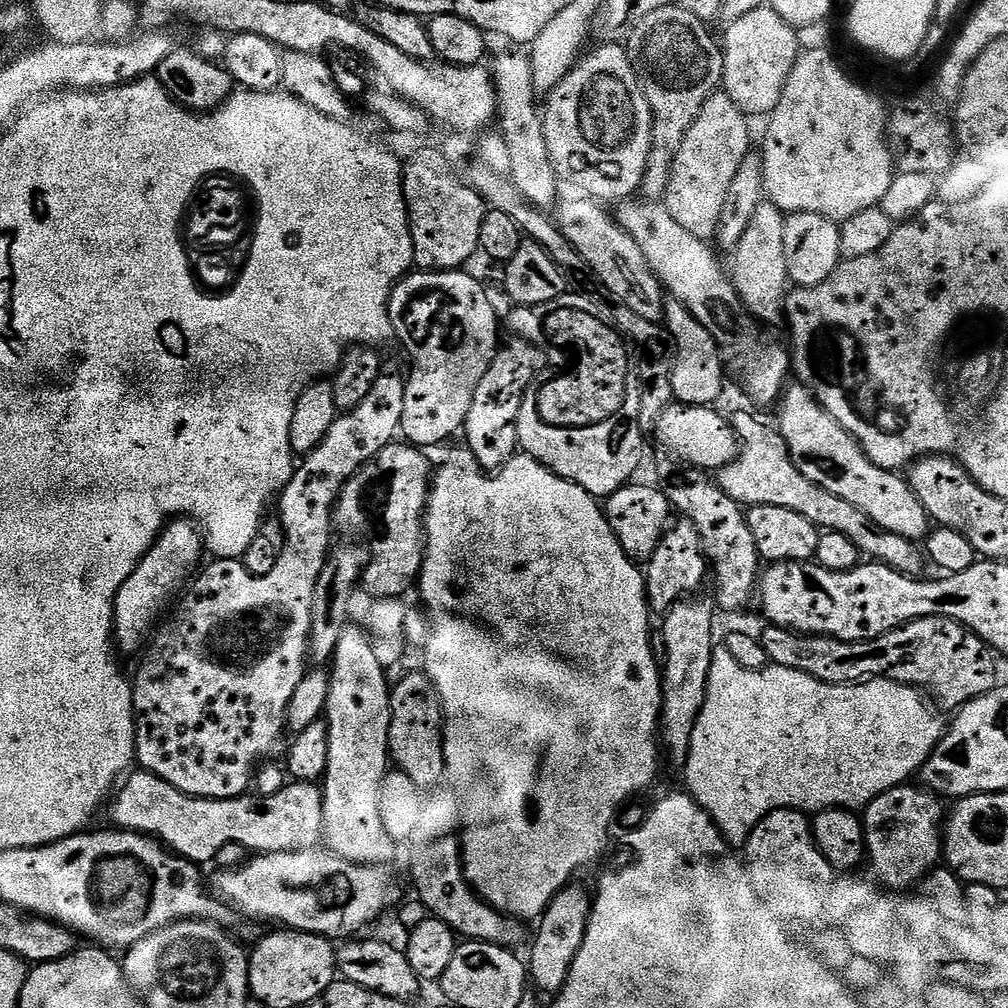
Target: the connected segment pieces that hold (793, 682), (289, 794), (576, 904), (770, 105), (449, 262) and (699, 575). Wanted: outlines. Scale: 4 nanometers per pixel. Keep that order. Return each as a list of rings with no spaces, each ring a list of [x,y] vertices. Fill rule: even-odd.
[[[716,646],[712,650],[712,665],[710,666],[710,678],[708,679],[708,689],[706,690],[706,702],[702,706],[702,714],[698,718],[698,722],[694,726],[694,734],[692,735],[692,745],[688,751],[688,762],[683,765],[682,772],[684,772],[684,780],[686,785],[686,791],[689,796],[696,799],[696,804],[702,806],[710,814],[710,818],[720,827],[720,832],[723,833],[724,839],[728,841],[729,845],[740,846],[747,845],[748,836],[756,829],[756,824],[762,822],[762,818],[766,818],[774,810],[779,808],[794,808],[797,810],[827,810],[830,808],[843,808],[845,810],[860,810],[865,806],[871,804],[874,798],[878,798],[884,792],[889,792],[892,788],[899,788],[907,785],[911,776],[915,777],[923,768],[924,764],[931,758],[936,750],[936,745],[940,743],[941,737],[946,731],[945,721],[940,721],[940,715],[942,715],[941,709],[937,707],[935,703],[927,702],[924,704],[925,697],[922,695],[921,689],[912,687],[911,684],[900,684],[897,680],[881,680],[879,678],[873,678],[863,682],[853,682],[851,684],[827,684],[822,682],[818,678],[814,678],[810,674],[806,674],[802,670],[790,670],[786,666],[781,664],[775,666],[769,666],[762,670],[746,670],[746,666],[742,666],[738,662],[738,658],[734,658],[734,654],[726,646]]]
[[[136,770],[119,785],[111,804],[113,803],[112,820],[116,823],[113,825],[117,829],[125,832],[142,832],[145,836],[151,836],[167,846],[177,856],[182,856],[197,866],[204,866],[207,860],[215,861],[228,843],[238,843],[252,854],[301,852],[307,848],[317,847],[324,834],[323,801],[323,791],[312,782],[285,783],[281,791],[273,796],[245,794],[229,800],[201,800],[199,796],[188,796],[182,790],[170,786],[170,782],[158,778],[153,772]]]
[[[572,882],[552,899],[543,916],[539,917],[540,929],[537,930],[536,941],[532,944],[530,980],[541,993],[558,994],[568,983],[568,975],[588,933],[588,920],[592,917],[593,905],[594,900],[590,892]]]
[[[763,6],[749,13],[742,14],[737,20],[731,21],[729,27],[722,35],[722,47],[724,49],[724,82],[723,91],[738,106],[740,111],[749,118],[755,116],[767,117],[778,106],[782,98],[782,90],[790,78],[790,70],[794,66],[796,57],[800,55],[802,49],[798,39],[797,29],[790,25],[777,14],[770,6]]]
[[[420,148],[403,161],[404,201],[412,231],[415,267],[420,270],[456,270],[480,248],[480,231],[486,203],[464,182],[441,149]]]
[[[680,518],[676,525],[669,527],[663,533],[660,543],[657,544],[654,554],[649,556],[646,561],[646,583],[648,586],[648,599],[651,607],[660,611],[660,614],[667,613],[668,609],[672,607],[677,601],[687,600],[704,584],[704,579],[709,579],[710,565],[708,558],[704,554],[704,539],[700,536],[696,526],[692,520],[687,518]]]

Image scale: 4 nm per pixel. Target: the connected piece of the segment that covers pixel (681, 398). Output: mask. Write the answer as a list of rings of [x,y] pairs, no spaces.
[[[672,302],[666,308],[666,327],[668,335],[672,337],[674,345],[674,363],[672,366],[672,394],[682,404],[707,404],[715,405],[716,399],[724,392],[724,376],[726,377],[726,365],[720,354],[720,347],[716,340],[690,314],[685,304]]]

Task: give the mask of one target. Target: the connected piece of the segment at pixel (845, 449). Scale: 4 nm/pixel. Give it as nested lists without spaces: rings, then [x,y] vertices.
[[[799,382],[793,383],[785,391],[779,408],[778,431],[788,444],[794,466],[798,466],[810,482],[830,490],[830,494],[838,494],[838,498],[846,498],[850,506],[858,506],[862,514],[882,526],[882,530],[890,530],[890,534],[898,534],[913,542],[923,541],[927,537],[930,531],[929,514],[907,479],[874,466],[860,443],[814,398],[811,388]]]

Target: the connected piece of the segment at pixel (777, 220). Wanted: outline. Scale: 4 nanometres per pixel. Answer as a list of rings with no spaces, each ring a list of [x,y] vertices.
[[[761,201],[746,228],[746,233],[742,236],[742,242],[732,256],[734,259],[733,284],[736,285],[739,296],[749,312],[768,326],[782,324],[786,316],[784,301],[790,282],[786,270],[786,254],[783,249],[786,220],[786,214],[772,201]]]

